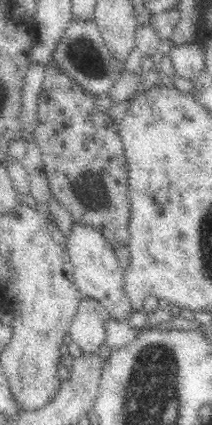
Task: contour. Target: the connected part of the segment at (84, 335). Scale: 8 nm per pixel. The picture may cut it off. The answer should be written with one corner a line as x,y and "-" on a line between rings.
83,297
72,320
68,339
75,342
83,353
96,353
100,344
105,344
105,326
110,320
109,312
97,300

